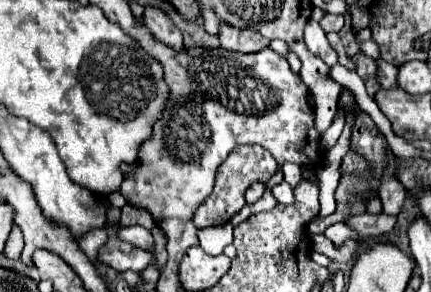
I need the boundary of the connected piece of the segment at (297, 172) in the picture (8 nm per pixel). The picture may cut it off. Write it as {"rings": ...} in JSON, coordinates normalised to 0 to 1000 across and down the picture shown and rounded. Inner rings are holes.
{"rings":[[[664,555],[654,568],[654,586],[659,616],[668,623],[677,644],[687,640],[703,613],[698,572],[684,558]]]}

